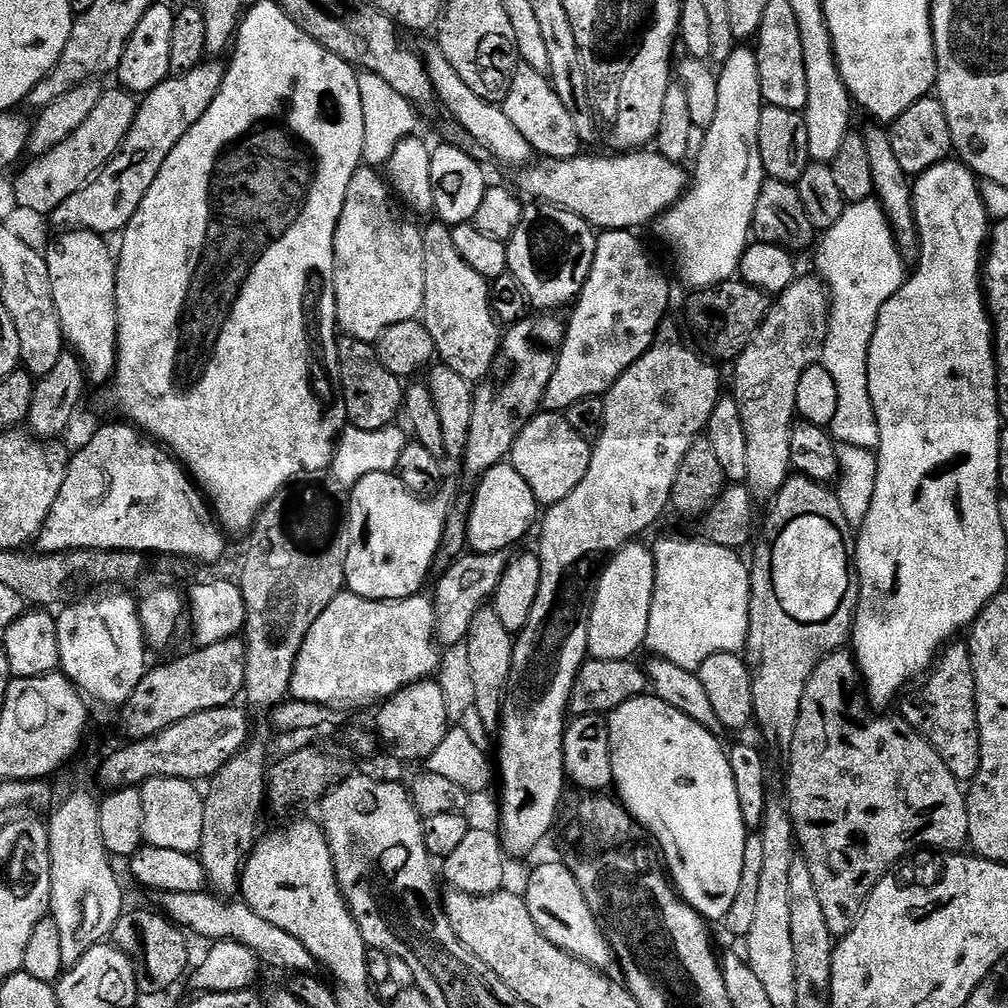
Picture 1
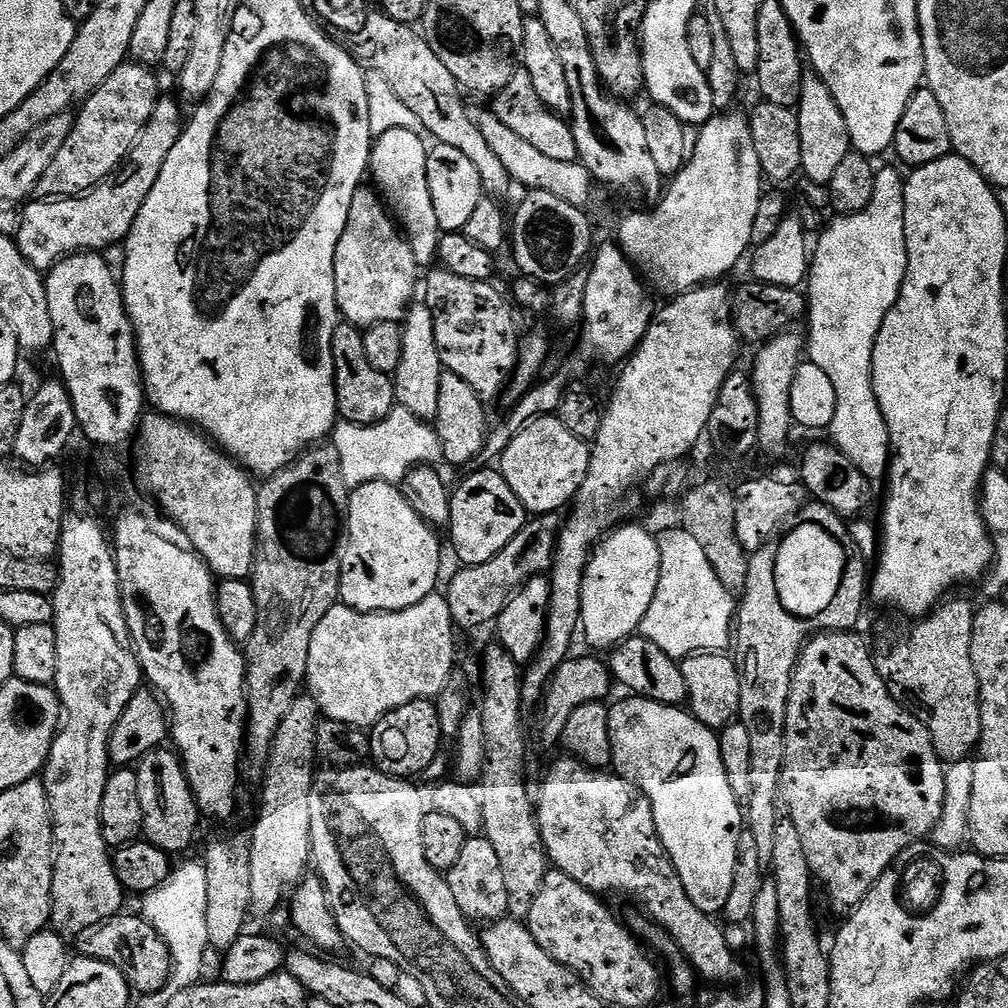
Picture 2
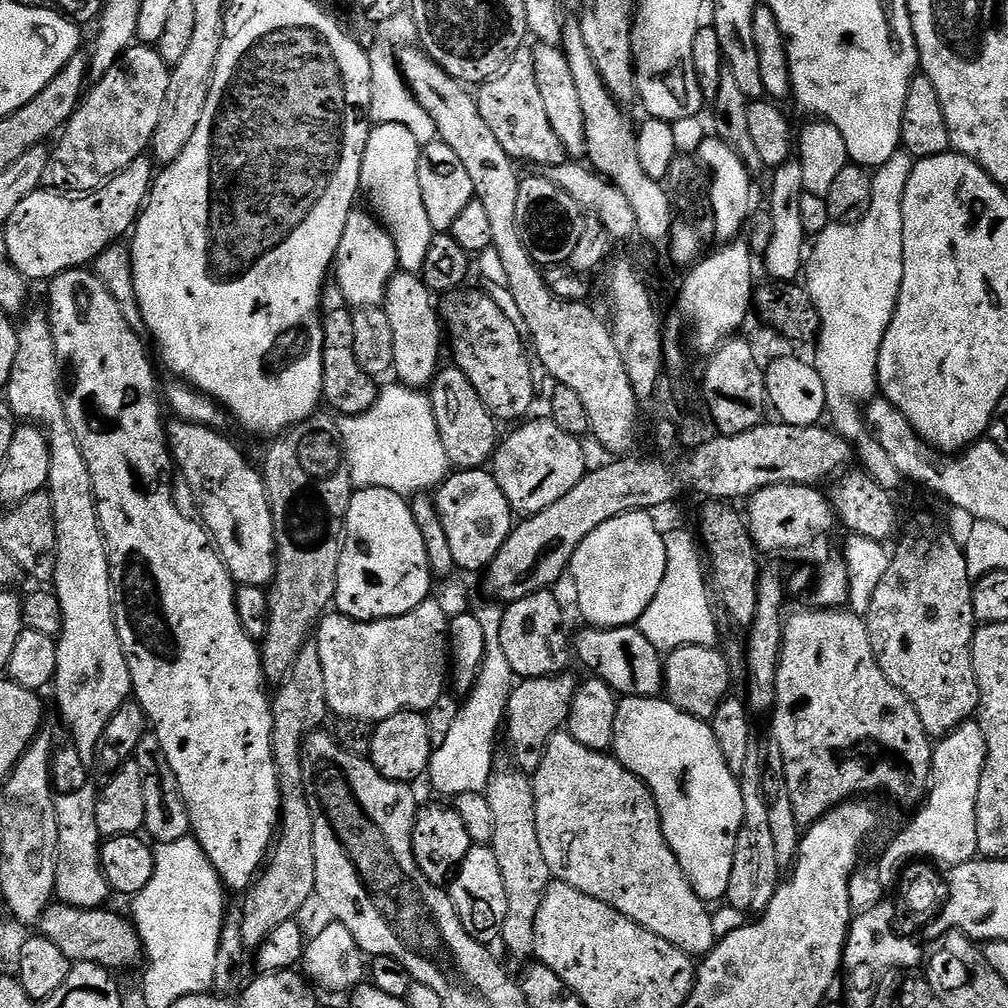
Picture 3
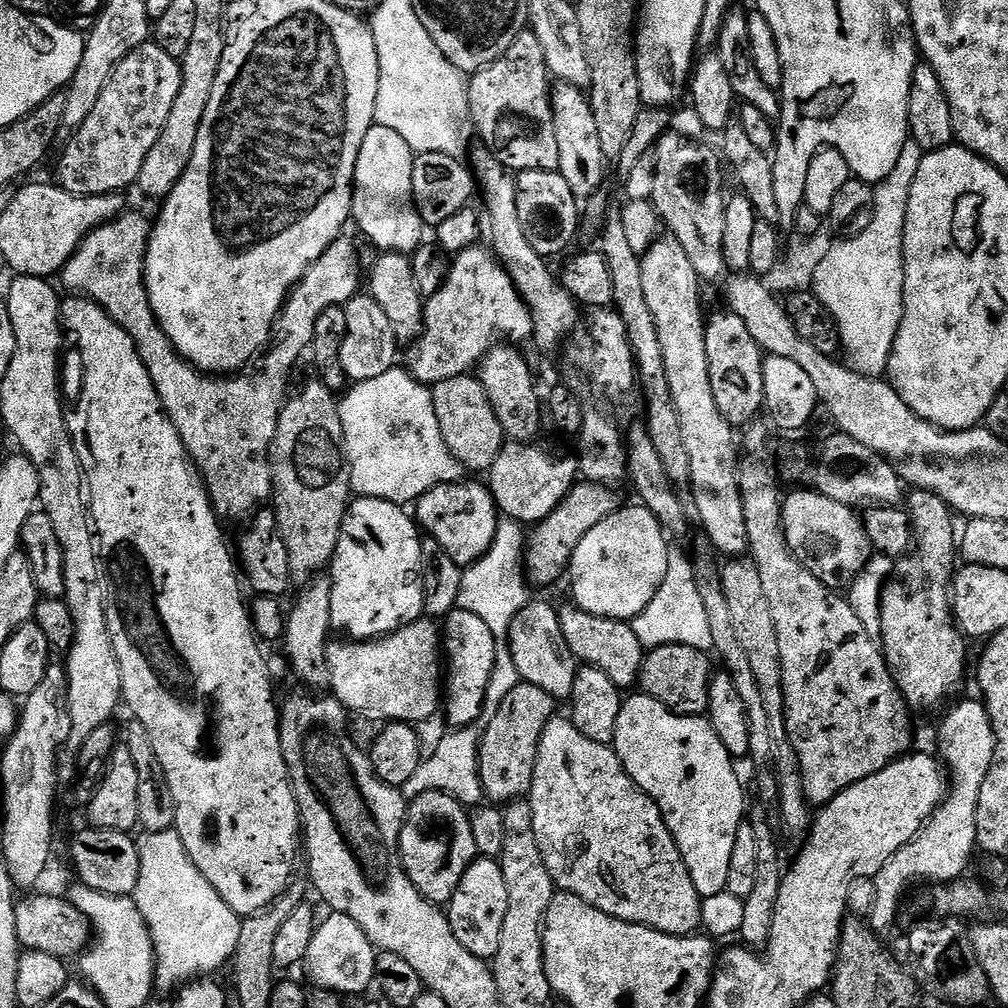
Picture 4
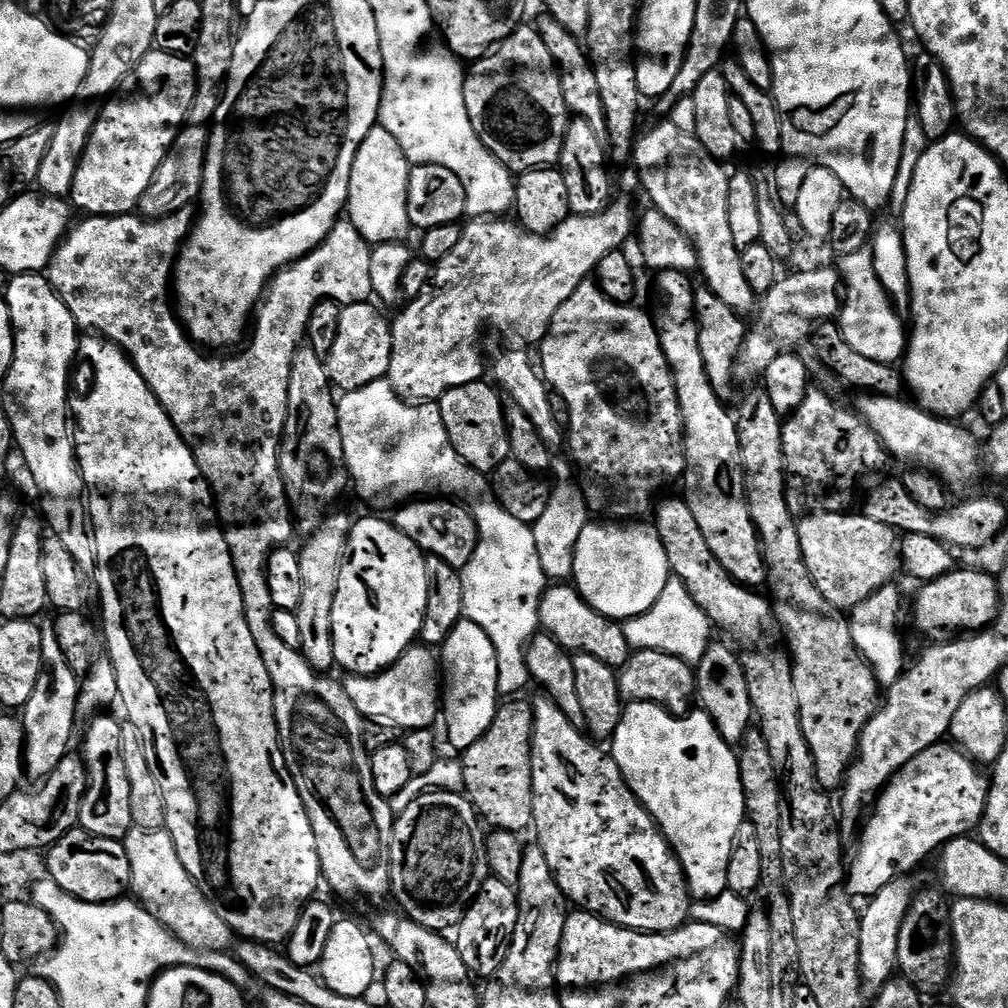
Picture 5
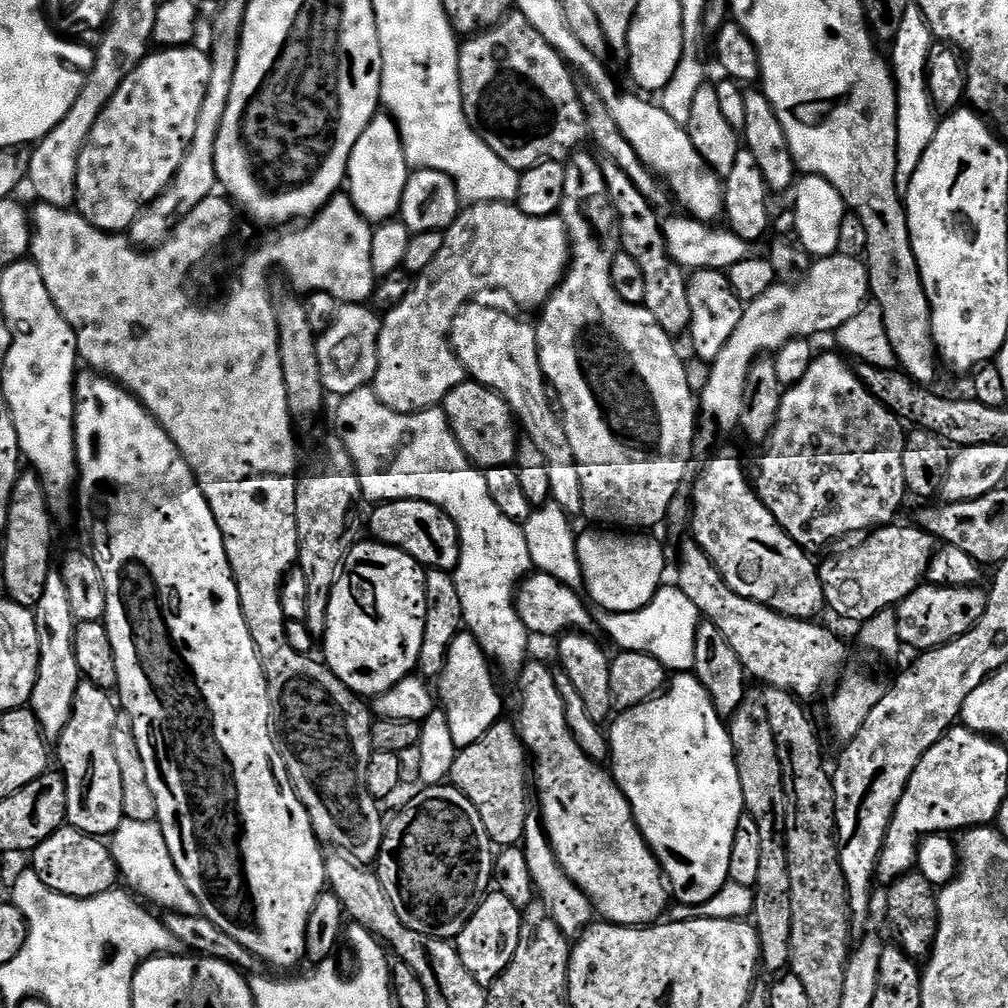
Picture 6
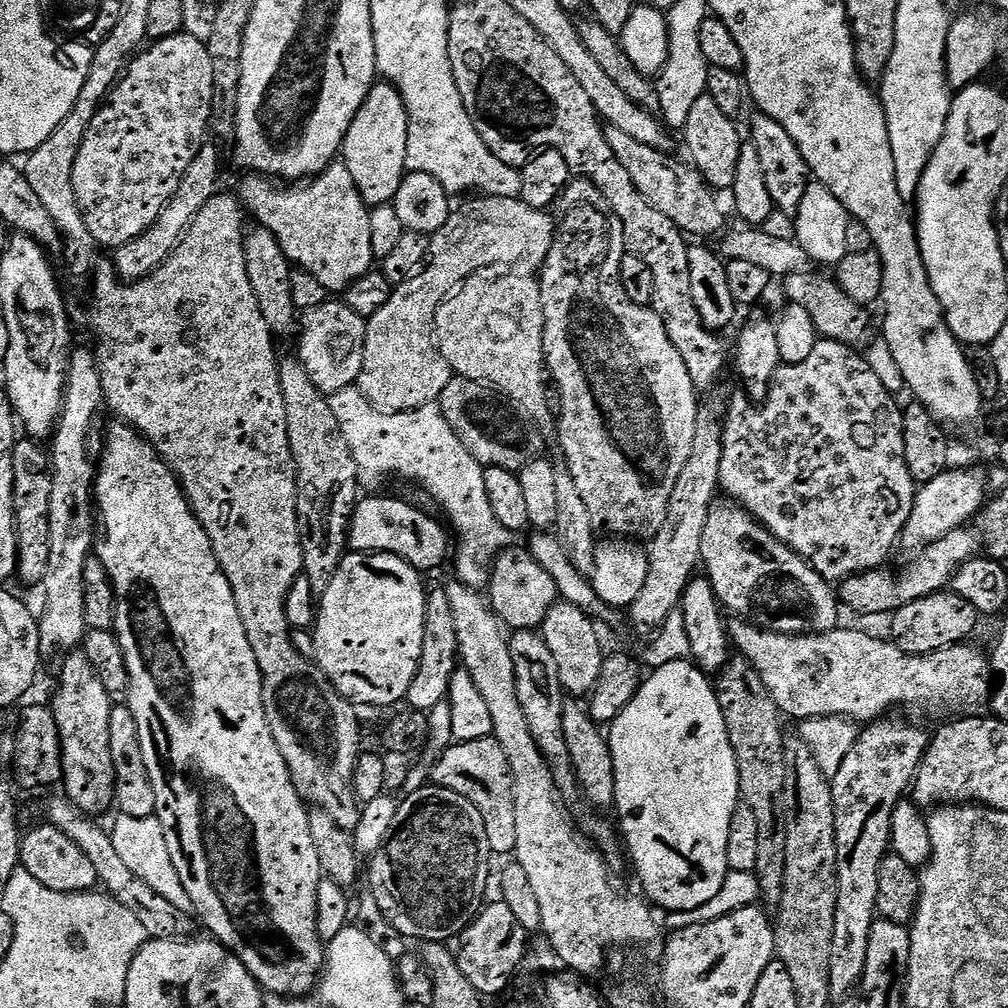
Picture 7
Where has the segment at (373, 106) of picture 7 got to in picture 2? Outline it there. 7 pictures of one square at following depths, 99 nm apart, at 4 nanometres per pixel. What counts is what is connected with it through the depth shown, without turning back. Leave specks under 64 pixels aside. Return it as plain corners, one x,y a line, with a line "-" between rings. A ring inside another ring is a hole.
386,130
386,134
375,137
370,180
373,180
371,183
375,191
380,193
389,213
402,229
410,250
414,250
417,264
432,266
438,260
436,251
442,233
438,226
438,213
434,211
434,198
430,198
430,182
426,182
429,145
424,144
424,140
423,135
410,130

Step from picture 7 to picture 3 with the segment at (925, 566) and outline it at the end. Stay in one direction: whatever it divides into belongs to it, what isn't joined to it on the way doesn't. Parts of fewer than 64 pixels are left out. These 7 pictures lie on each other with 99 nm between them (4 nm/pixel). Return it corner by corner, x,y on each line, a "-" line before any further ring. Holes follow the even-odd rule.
779,484
759,488
753,496
747,497
746,527
757,549
761,553
772,552
768,554
796,552
800,560
814,559
816,548
838,524
827,495
820,491
819,487
810,484

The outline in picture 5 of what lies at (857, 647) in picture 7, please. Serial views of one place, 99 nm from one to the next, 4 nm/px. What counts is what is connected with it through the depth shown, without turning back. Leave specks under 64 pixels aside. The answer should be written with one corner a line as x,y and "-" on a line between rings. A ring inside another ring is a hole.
676,496
670,497
669,500
661,499
654,508
654,527
666,550
669,573
684,583
694,602
698,602
698,606
719,631
721,628
722,631
729,632
734,639
748,644
744,646
759,645
759,640
774,628
773,605
767,599
764,601
762,597
755,596
751,587
736,583
735,578
722,566
722,562
714,558
714,550
710,550
706,534
702,534
702,529
698,527
688,501

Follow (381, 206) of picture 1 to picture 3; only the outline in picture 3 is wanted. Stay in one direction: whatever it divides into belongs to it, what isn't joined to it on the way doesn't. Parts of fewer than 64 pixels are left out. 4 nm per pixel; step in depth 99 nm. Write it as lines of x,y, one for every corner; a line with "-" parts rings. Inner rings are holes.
354,210
346,218
346,230
342,230
342,242
338,242
338,250
334,261
334,280
336,276
336,284
340,287
341,294
344,295
345,301
343,300
343,303
356,310
381,307
388,284
398,271
396,247
390,238
390,234
381,226
380,221
372,215
371,211
363,211

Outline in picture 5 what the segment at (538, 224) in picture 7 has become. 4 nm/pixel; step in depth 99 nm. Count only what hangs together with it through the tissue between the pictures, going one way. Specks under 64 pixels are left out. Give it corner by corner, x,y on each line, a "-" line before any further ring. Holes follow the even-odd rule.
619,198
613,199
603,212
594,214
593,216
578,216
569,214
560,225
552,232
547,232
545,236
533,236
519,223
513,222
508,218
476,218
472,224
464,224
460,237
458,238
458,246
454,246
454,250
450,250
450,254
446,254
446,258
442,258
435,265
432,273
432,283
428,285
428,289
422,295
415,297
404,308
404,313
397,320
391,321
392,326
392,353
390,354
390,370
386,377
392,384
392,389
400,395
401,400
409,402
436,402
439,401
442,394
446,394
452,388
458,386
466,386
472,384
475,380
481,379
486,372
486,364
484,368
484,356
480,353
480,331
484,327
497,328
500,332
513,332
520,340
529,340
532,346
539,345
543,340
550,322
554,318
554,314
558,314
558,306
562,306
562,302
566,302
566,298
570,298
570,294
574,294
574,290
578,290
578,286
582,286
595,273
596,267
602,262
602,258
606,258
606,254
623,249
624,243
628,240
628,235
634,232
634,216
632,220
632,208
624,200

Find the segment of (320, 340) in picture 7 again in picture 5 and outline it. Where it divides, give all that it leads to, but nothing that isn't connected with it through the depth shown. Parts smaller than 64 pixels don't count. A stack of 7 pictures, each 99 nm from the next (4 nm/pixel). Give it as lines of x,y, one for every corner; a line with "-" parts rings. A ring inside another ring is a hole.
372,302
363,304
345,304
341,307
338,318
338,338
334,338
334,346
326,358
328,377
332,380
333,389
341,393
353,392
375,380
383,380
390,370
390,354
392,353
392,326
389,317
384,317
377,305

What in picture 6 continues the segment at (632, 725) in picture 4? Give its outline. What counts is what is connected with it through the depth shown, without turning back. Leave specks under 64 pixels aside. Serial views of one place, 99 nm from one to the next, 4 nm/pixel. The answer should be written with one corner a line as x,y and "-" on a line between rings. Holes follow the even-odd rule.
681,672
667,681
659,696
653,696
633,708
623,709
611,724
612,732
610,728
607,737
612,779
630,802
636,825
645,842
652,847
671,895
675,899
677,896
685,906
714,898
714,894
729,883
734,830
738,830
738,818
746,813
728,725
714,710
710,694
706,694
696,675

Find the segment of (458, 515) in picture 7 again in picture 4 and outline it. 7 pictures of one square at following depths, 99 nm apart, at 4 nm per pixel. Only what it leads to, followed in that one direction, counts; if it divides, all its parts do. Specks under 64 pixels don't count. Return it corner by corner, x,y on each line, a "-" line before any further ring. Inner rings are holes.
397,366
386,370
378,378
370,378
361,384
353,383
339,401
342,418
343,449
348,476
352,479
352,491
357,497
369,496
401,506
411,505
440,484
455,484
461,479
460,464
450,454
438,430
438,414
434,414
434,398
429,385
412,377
411,371
-
501,519
498,530
494,534
494,542
487,554
476,564
464,568
462,590
458,594
459,607
473,614
478,614
487,628
494,634
497,653
494,654
493,673
490,674
489,685
485,690
483,715
490,717
496,713
498,706
521,684
518,666
514,666
514,658
510,658
508,631
518,613
530,603
528,597
530,585
526,579
526,532
516,521

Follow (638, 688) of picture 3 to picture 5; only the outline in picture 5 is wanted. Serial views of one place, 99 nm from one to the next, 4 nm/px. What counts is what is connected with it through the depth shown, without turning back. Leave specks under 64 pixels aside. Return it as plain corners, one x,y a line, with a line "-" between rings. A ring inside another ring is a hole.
560,582
545,591
540,603
540,628
549,636
553,636
569,653
579,654
585,652
598,662
606,662
606,666
617,670
624,667
633,649
628,644
628,639
623,627
609,616
598,614
576,591
575,587

